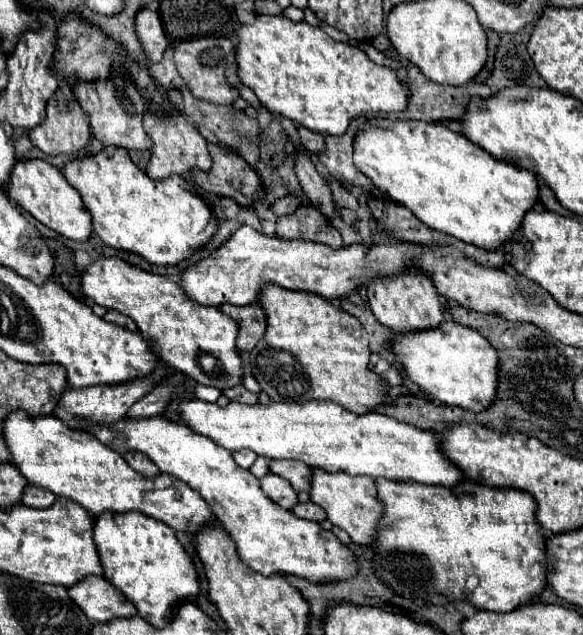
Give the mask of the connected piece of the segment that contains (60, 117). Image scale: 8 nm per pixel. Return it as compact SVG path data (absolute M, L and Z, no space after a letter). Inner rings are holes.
M61 83L61 87L57 89L57 93L53 93L53 97L47 103L47 119L37 125L35 129L29 131L29 139L35 147L39 147L43 153L47 155L59 155L59 153L67 153L67 155L75 155L81 149L85 149L87 141L91 139L91 131L89 131L89 117L87 113L81 109L79 101L73 95L73 89L65 83ZM61 93L61 107L59 107L59 95Z

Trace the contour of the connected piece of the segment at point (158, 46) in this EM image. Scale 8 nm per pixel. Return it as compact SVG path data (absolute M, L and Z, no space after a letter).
M143 7L137 15L137 35L145 47L149 61L161 61L167 47L167 37L161 27L161 19L155 7Z

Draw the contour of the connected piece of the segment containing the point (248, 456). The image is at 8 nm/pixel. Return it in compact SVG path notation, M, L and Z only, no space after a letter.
M235 451L233 459L235 459L235 463L239 463L239 467L249 469L253 465L253 461L257 459L257 455L253 455L253 451Z

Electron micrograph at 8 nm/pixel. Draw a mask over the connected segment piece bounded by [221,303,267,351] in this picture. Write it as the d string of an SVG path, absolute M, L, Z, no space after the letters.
M227 303L227 305L221 305L221 311L241 325L241 331L237 337L239 351L251 351L259 343L259 339L263 339L267 319L265 319L265 311L261 309L259 303L245 305L245 307Z

